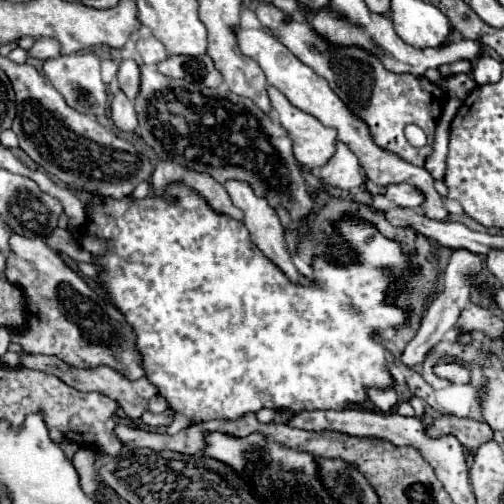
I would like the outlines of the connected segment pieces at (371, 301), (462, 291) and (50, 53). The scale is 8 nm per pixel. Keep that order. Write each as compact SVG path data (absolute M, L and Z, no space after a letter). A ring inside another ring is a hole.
M169 186L163 198L151 196L135 202L125 198L91 204L85 228L109 240L109 252L93 258L93 262L103 266L101 282L137 332L137 348L143 354L147 378L157 384L169 406L185 414L191 422L237 418L245 412L257 412L263 406L291 412L317 408L341 410L347 404L363 402L365 388L369 386L391 388L385 348L377 340L371 340L371 336L387 328L399 328L407 318L403 310L383 304L387 284L407 268L407 254L371 224L361 220L337 222L341 234L355 244L359 260L343 268L315 258L313 270L319 282L313 288L291 284L257 250L243 222L215 214L201 196L189 192L185 186ZM169 196L175 202L169 202ZM381 266L393 266L393 272L383 272Z
M455 250L451 254L449 266L445 268L445 274L443 274L443 292L433 300L433 304L425 312L425 320L421 322L415 338L409 340L407 346L405 346L405 350L401 352L401 364L409 366L409 368L421 364L423 356L427 354L427 350L431 350L449 330L455 328L457 316L459 316L461 308L467 308L467 304L471 302L471 298L469 298L469 294L471 294L471 282L473 282L475 274L479 270L481 270L481 256L477 256L477 254L469 252L469 250Z
M41 38L33 44L33 48L29 50L29 56L39 58L39 60L47 60L47 58L57 58L59 56L59 44L57 40L49 40L49 38Z

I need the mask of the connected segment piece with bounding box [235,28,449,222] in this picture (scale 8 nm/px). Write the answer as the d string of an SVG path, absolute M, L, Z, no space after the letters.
M237 28L235 30L237 34L237 42L239 42L239 48L245 56L253 58L261 70L265 72L267 80L271 86L275 86L277 90L281 90L287 100L301 108L303 112L309 112L313 114L317 120L321 120L325 126L333 126L337 128L337 140L347 144L355 156L359 158L359 164L363 166L367 178L375 184L381 184L381 186L387 186L387 184L399 184L399 182L405 182L405 184L411 184L415 186L421 194L423 194L423 212L427 218L433 218L433 220L439 220L439 222L447 222L449 220L449 212L443 204L443 196L437 194L437 190L433 188L435 186L435 180L433 176L427 172L425 166L415 166L411 162L405 162L401 156L381 148L375 144L371 132L369 132L369 126L359 118L355 116L347 106L345 102L329 88L327 80L321 78L311 66L303 64L297 56L293 56L275 36L271 36L267 30L245 30L245 28Z

